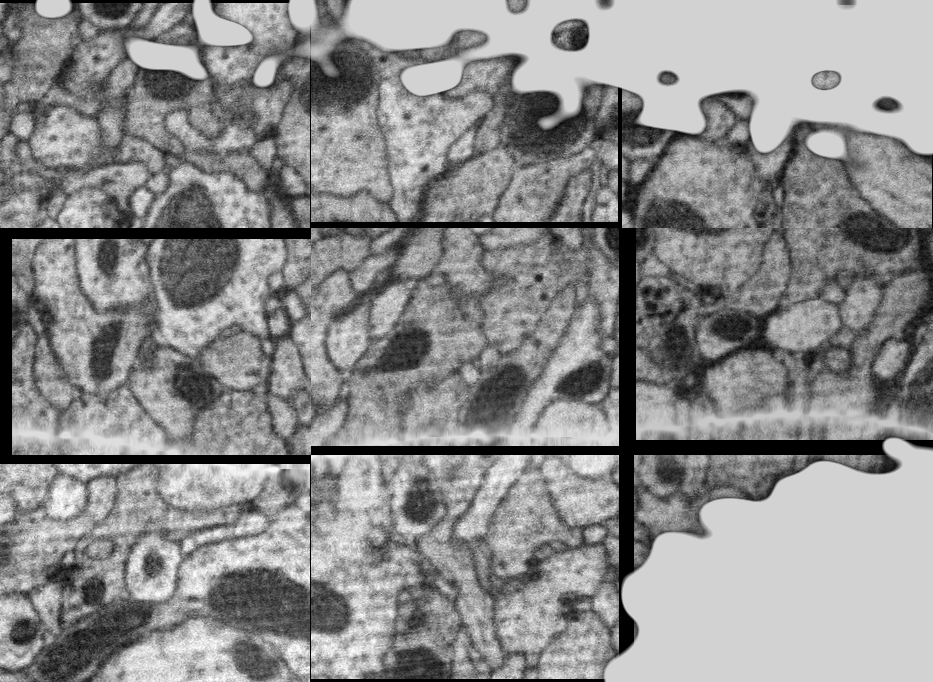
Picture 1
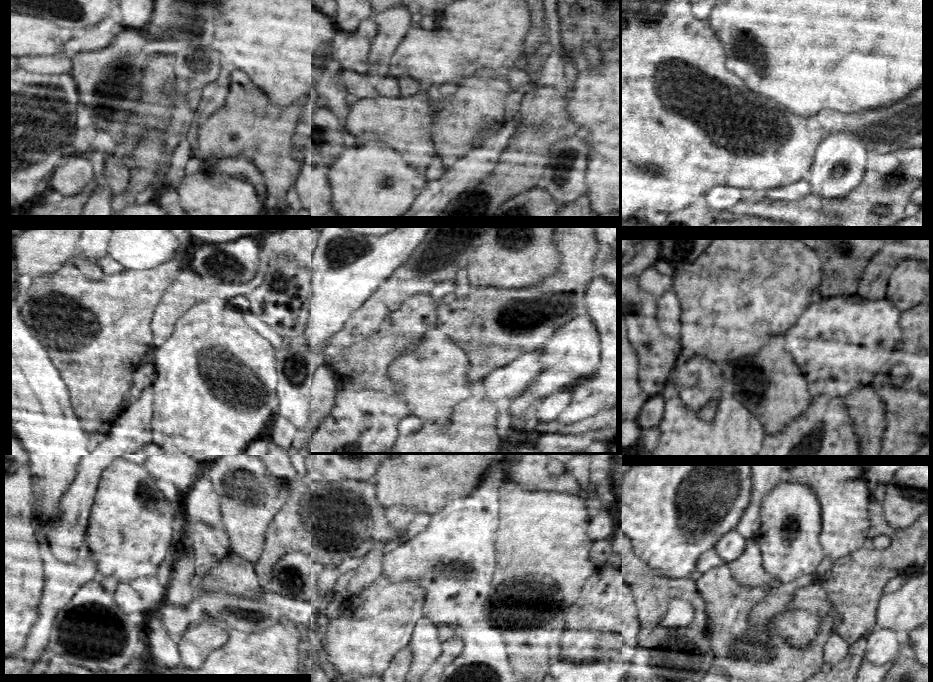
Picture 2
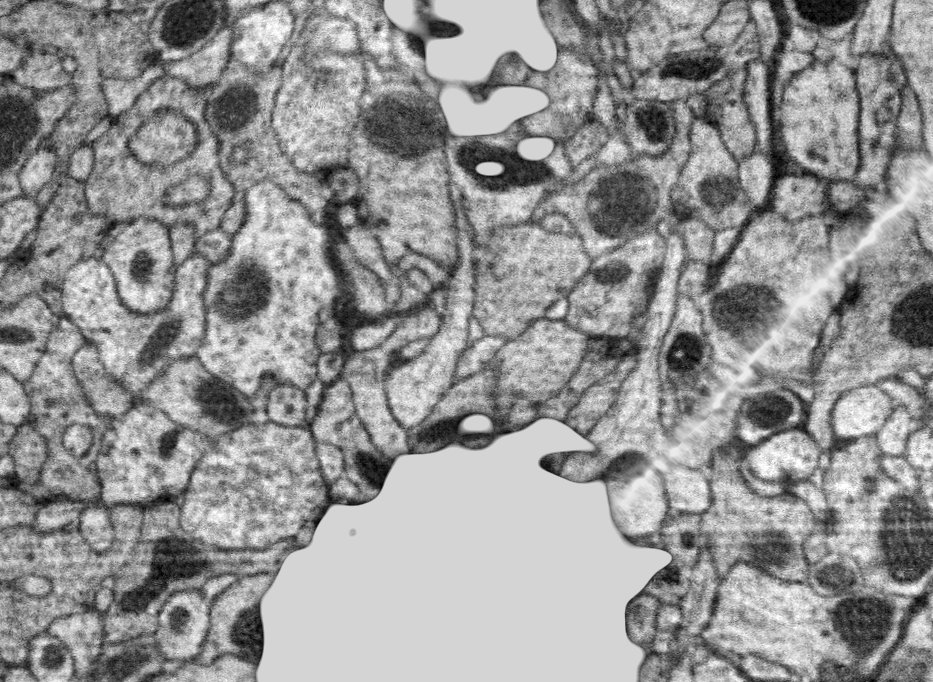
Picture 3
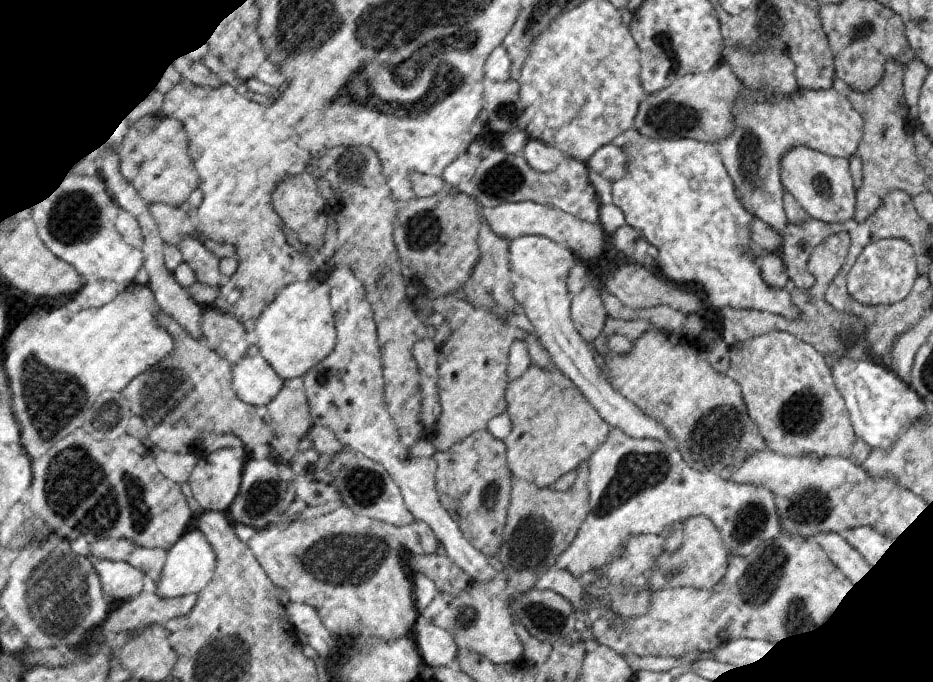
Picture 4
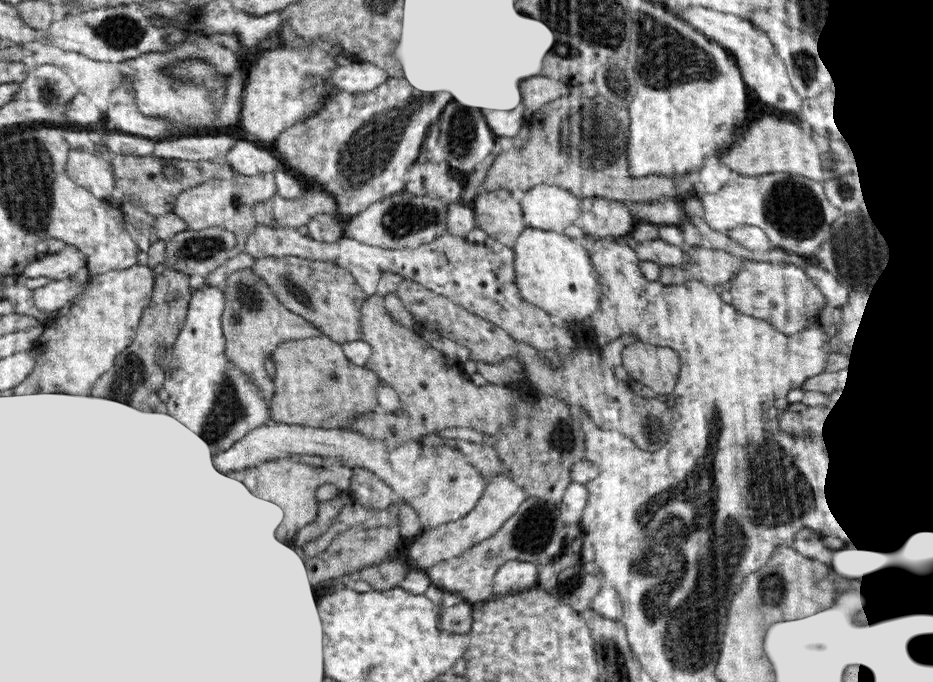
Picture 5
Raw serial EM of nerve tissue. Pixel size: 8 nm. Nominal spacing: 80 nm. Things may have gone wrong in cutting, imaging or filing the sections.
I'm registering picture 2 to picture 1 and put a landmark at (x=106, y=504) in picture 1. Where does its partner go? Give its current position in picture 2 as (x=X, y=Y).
(x=871, y=270)

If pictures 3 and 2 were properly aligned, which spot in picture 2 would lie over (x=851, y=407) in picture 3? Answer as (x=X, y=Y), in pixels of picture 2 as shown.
(x=139, y=251)

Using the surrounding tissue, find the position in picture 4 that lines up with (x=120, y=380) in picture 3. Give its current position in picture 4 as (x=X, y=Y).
(x=745, y=69)

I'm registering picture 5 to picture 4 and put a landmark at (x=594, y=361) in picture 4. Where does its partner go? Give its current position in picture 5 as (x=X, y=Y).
(x=338, y=460)

